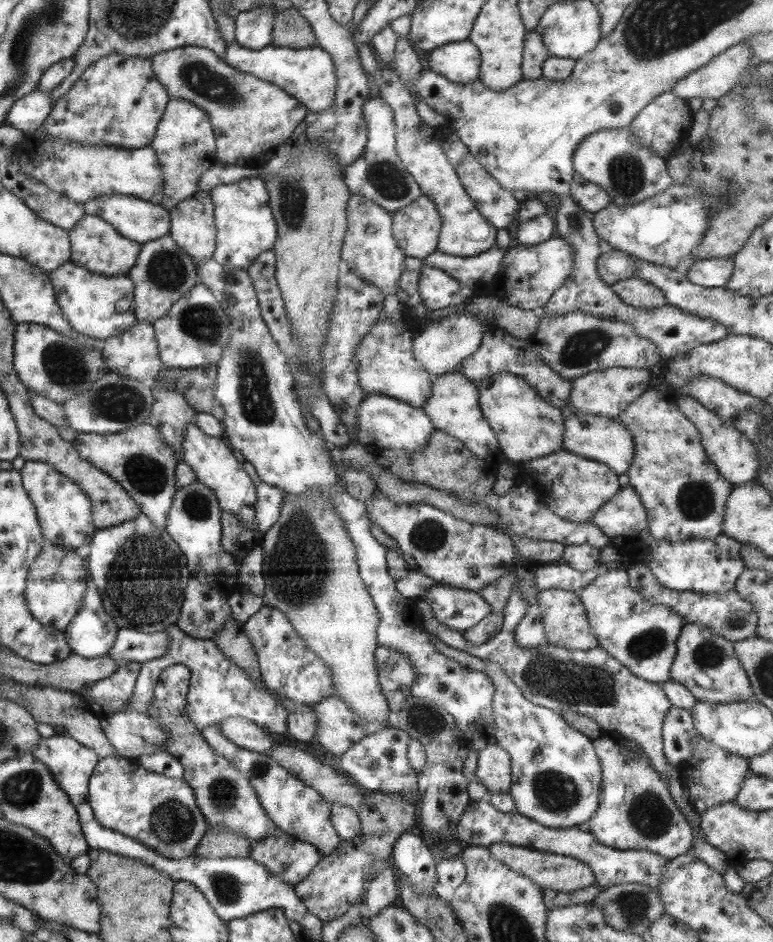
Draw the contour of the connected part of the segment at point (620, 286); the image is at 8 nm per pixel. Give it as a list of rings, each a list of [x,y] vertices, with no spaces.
[[[630,277],[611,284],[620,299],[636,309],[656,309],[667,304],[664,293],[647,280]]]

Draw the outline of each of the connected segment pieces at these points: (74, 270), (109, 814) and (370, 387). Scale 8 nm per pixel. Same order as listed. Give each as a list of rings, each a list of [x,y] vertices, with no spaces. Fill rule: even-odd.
[[[67,262],[55,271],[50,271],[49,280],[54,287],[56,302],[72,329],[84,338],[88,336],[96,339],[98,345],[114,336],[122,335],[137,322],[133,300],[135,286],[127,275],[104,276]]]
[[[107,756],[96,763],[89,782],[89,803],[96,822],[104,828],[129,836],[166,859],[196,855],[207,823],[186,780],[150,772],[137,760]]]
[[[380,312],[378,321],[372,324],[370,333],[356,346],[353,356],[356,364],[356,376],[362,390],[368,394],[378,392],[411,404],[414,408],[424,408],[432,394],[432,378],[413,353],[413,337],[418,323],[404,320],[404,327],[394,327],[384,312]]]

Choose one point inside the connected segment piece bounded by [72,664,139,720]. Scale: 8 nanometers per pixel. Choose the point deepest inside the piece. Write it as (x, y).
(104, 697)

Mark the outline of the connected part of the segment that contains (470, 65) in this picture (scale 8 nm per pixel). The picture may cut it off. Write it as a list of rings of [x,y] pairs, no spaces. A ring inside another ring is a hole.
[[[469,40],[443,44],[425,55],[424,60],[428,68],[452,82],[468,84],[479,80],[481,54]]]

